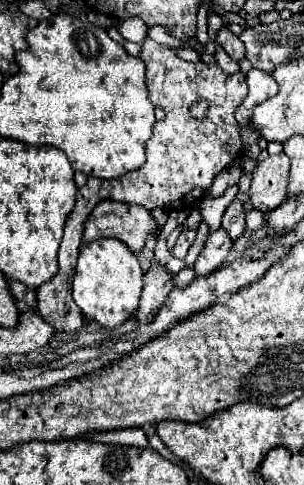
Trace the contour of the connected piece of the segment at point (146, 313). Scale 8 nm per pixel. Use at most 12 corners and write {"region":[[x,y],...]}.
{"region":[[152,261],[144,275],[139,324],[150,321],[174,289],[164,265]]}

